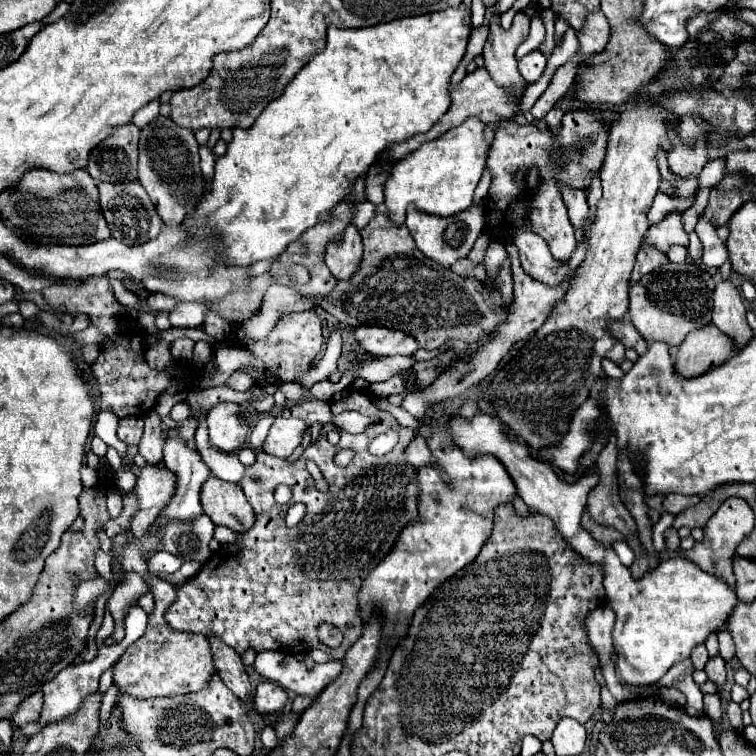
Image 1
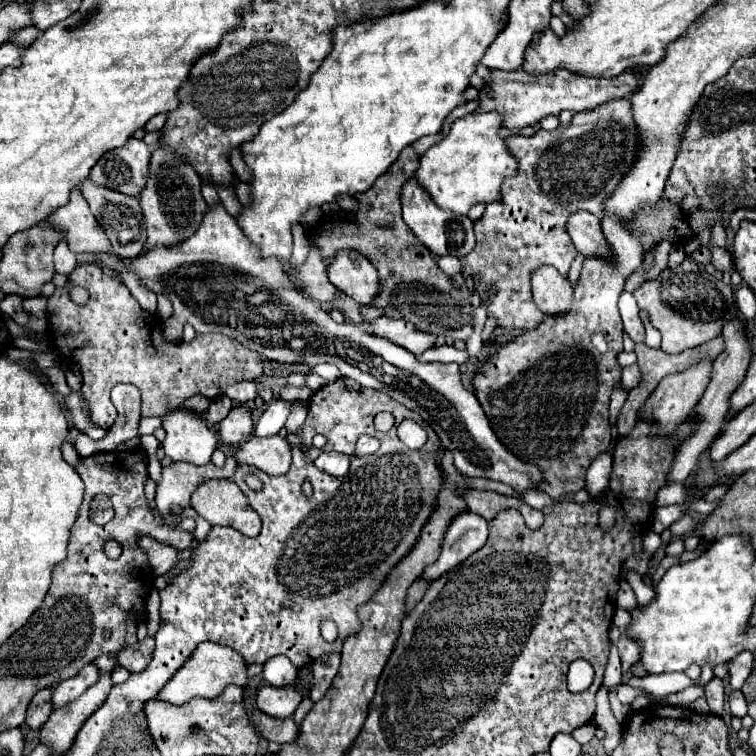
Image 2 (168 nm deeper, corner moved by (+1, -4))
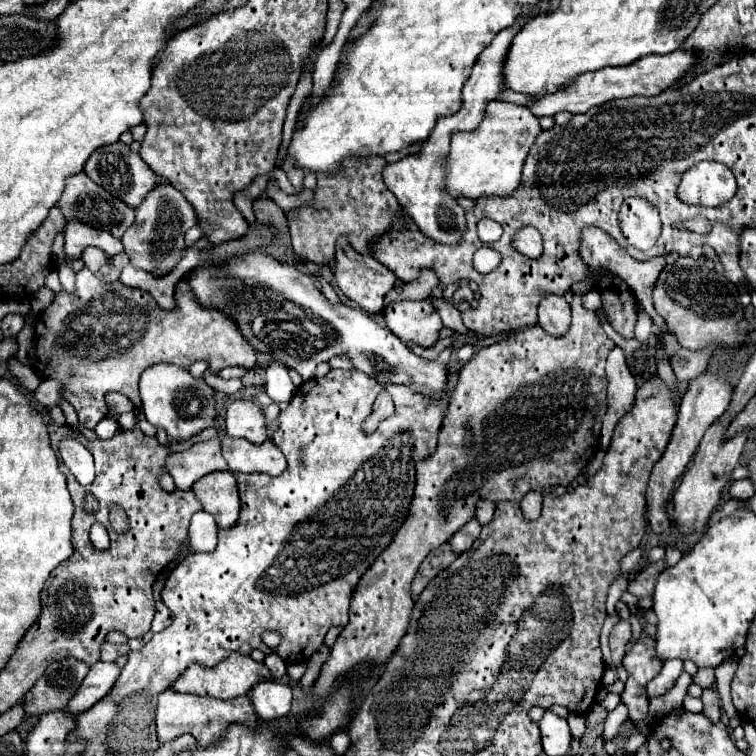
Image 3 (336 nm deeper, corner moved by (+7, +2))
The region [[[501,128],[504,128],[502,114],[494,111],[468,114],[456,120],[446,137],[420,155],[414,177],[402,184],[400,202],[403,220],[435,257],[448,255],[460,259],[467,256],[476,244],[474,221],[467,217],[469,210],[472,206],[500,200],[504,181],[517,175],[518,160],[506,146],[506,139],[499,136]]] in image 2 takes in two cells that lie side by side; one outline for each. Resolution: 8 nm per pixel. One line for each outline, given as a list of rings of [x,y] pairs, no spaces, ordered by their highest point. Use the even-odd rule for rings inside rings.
[[[499,112],[468,114],[456,120],[446,137],[420,155],[414,177],[429,191],[438,208],[467,215],[472,206],[500,200],[504,181],[518,172],[518,160],[506,146],[506,139],[499,136],[501,128],[504,124]]]
[[[415,177],[409,178],[402,184],[400,202],[405,224],[435,257],[448,255],[460,259],[467,256],[475,246],[474,221],[470,220],[467,215],[438,208],[434,200],[430,198],[429,191],[423,188]]]

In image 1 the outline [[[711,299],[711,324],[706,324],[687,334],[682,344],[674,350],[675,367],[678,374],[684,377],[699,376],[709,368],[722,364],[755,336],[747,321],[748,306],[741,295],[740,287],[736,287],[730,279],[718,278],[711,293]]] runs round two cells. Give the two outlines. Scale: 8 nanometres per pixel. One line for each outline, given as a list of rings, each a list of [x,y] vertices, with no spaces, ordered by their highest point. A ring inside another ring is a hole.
[[[718,278],[711,299],[711,323],[733,338],[739,350],[755,336],[747,321],[748,306],[741,295],[740,287],[736,287],[730,279]]]
[[[711,323],[687,334],[673,357],[678,374],[693,377],[722,364],[736,350],[733,338]]]

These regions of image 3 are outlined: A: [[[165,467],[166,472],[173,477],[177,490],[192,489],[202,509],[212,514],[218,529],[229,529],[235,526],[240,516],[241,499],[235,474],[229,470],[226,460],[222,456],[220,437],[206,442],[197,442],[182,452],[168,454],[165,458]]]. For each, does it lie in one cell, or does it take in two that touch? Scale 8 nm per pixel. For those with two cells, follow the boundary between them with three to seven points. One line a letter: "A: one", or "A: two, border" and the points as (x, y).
A: two, border (228, 470), (210, 471), (203, 475), (192, 488)

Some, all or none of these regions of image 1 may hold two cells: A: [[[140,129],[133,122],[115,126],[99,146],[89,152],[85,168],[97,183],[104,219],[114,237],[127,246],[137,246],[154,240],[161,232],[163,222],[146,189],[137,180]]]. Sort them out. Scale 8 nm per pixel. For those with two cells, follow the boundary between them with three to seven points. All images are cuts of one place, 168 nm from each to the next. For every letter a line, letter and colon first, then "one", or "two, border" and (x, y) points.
A: two, border (136, 179), (130, 181), (100, 180), (97, 183)

